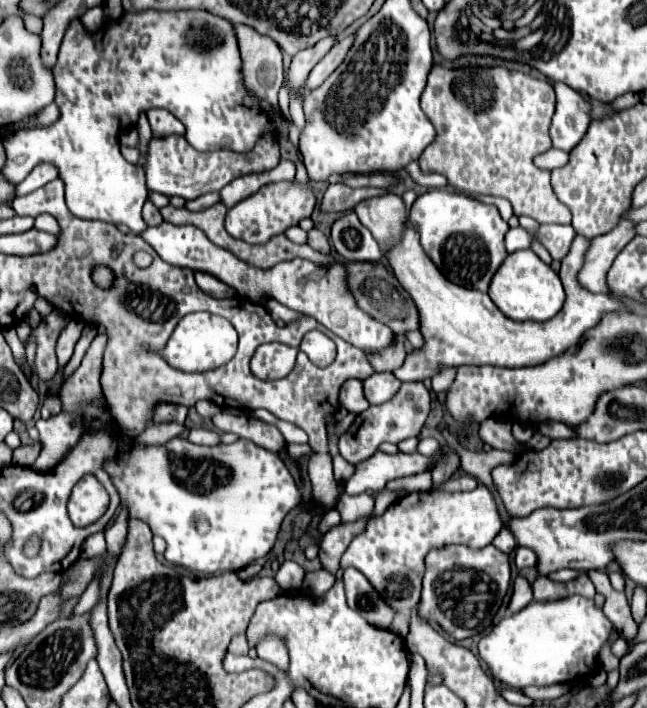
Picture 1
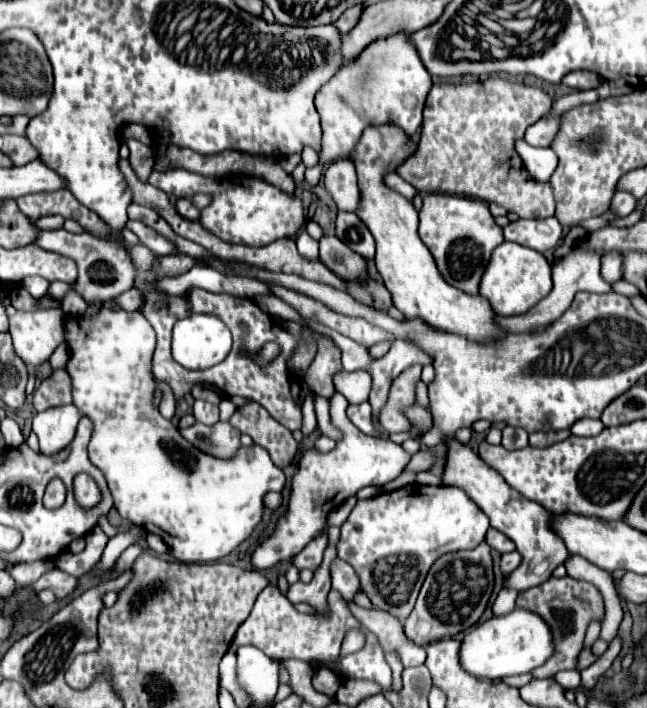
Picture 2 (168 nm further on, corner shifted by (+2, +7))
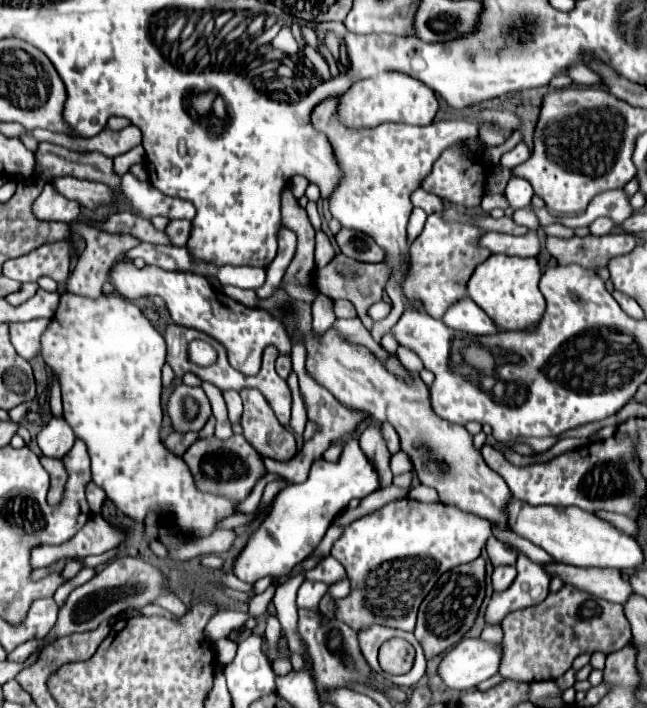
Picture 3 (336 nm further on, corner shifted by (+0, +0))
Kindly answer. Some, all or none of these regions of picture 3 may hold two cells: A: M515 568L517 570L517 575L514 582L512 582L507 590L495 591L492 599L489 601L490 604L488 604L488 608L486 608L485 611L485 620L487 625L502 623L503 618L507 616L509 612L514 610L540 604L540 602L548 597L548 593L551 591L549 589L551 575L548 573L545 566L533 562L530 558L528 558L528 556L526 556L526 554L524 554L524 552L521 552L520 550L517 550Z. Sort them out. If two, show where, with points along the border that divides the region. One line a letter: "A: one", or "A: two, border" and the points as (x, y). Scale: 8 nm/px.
A: one

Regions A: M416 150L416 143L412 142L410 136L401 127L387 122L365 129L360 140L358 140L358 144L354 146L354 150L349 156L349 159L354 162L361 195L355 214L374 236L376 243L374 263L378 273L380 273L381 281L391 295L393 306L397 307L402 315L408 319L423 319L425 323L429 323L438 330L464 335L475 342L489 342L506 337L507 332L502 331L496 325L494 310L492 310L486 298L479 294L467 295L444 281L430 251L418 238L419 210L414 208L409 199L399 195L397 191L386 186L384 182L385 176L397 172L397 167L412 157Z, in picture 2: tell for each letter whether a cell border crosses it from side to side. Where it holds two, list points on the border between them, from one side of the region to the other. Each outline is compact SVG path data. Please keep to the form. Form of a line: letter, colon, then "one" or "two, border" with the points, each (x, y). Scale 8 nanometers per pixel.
A: one

